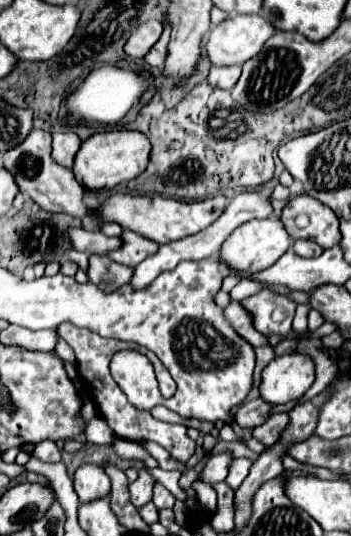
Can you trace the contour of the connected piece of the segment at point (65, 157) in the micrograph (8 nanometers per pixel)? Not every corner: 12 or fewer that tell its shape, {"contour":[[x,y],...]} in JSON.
{"contour":[[56,132],[52,146],[54,160],[72,168],[80,150],[74,132]]}

